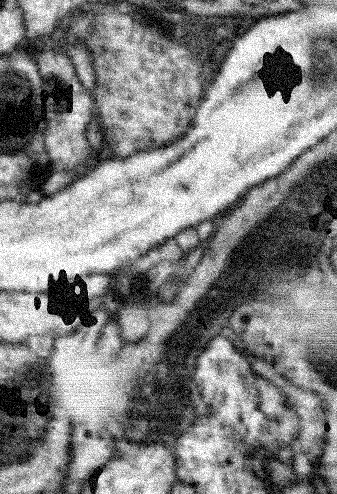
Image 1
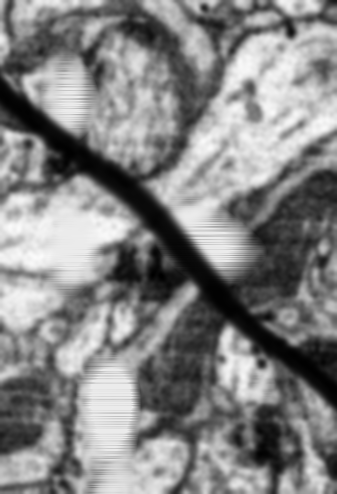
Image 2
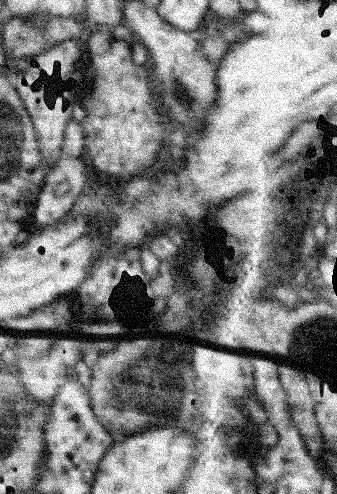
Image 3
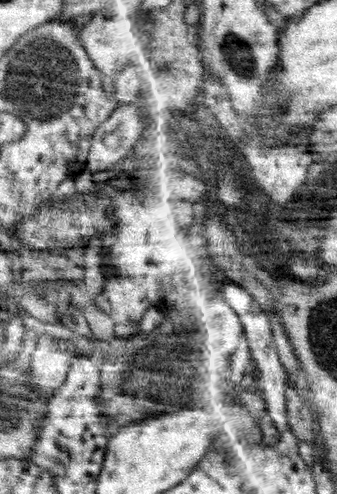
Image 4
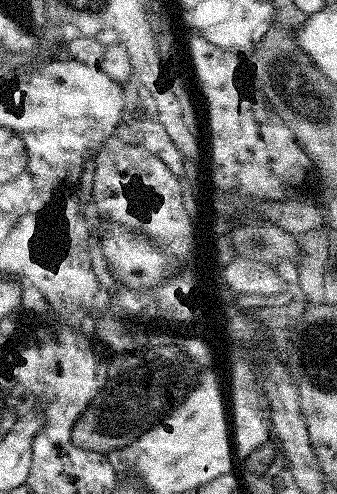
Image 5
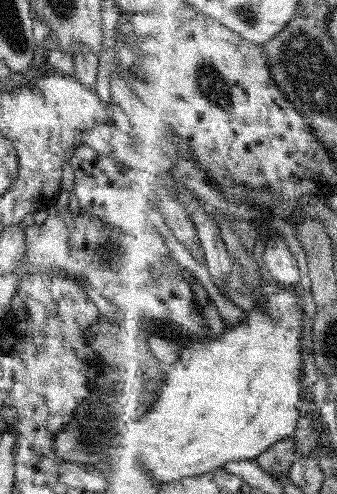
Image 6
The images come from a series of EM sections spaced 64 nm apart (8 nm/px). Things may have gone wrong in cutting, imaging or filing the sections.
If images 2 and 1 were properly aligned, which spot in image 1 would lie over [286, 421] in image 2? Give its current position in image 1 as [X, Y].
[272, 438]

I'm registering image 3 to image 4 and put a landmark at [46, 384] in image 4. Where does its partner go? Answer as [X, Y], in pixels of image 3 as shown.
[32, 409]

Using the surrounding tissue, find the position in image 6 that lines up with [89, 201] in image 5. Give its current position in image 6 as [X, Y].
[71, 212]

